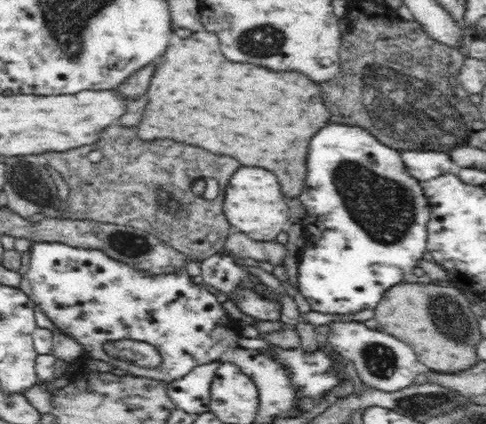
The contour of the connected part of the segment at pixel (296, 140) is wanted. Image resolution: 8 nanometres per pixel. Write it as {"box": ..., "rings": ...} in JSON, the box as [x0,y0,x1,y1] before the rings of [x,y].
{"box":[136,30,331,197],"rings":[[[202,30],[181,39],[163,53],[147,91],[149,103],[136,135],[144,141],[175,139],[207,149],[215,155],[235,157],[247,167],[265,167],[277,175],[289,173],[287,177],[279,177],[279,183],[287,197],[297,197],[303,189],[303,173],[307,173],[307,145],[331,117],[321,99],[311,93],[319,91],[319,85],[307,81],[303,73],[271,73],[271,69],[227,61],[221,53],[219,41],[216,33]]]}

